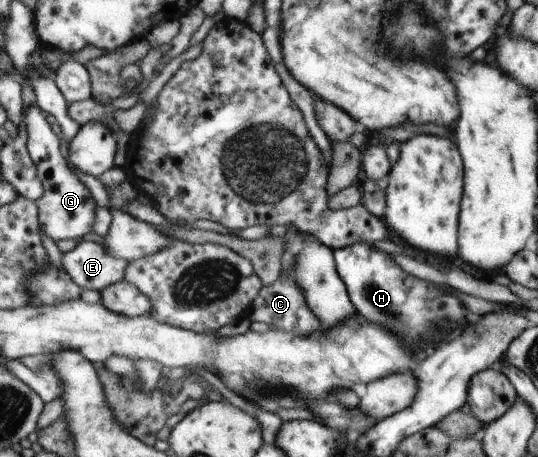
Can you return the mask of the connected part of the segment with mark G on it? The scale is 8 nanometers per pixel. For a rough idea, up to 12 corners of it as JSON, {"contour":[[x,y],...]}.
{"contour":[[37,104],[28,150],[46,239],[93,237],[97,202]]}

